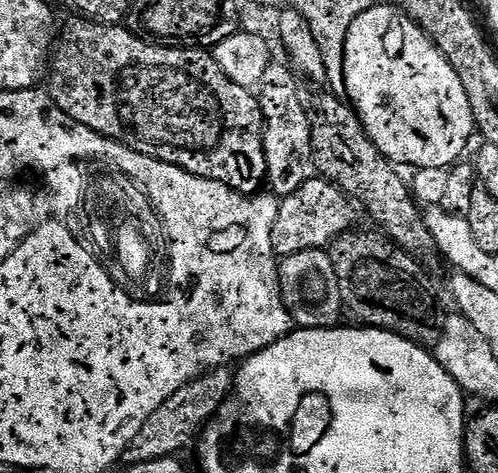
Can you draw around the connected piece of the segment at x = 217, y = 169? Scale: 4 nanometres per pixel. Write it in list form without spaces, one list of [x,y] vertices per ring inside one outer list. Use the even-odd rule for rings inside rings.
[[[73,18],[77,20],[73,20],[69,25],[62,27],[59,32],[59,39],[55,44],[55,51],[51,56],[51,67],[47,72],[47,91],[50,96],[53,97],[53,100],[59,106],[59,110],[63,110],[71,117],[71,119],[76,122],[76,124],[81,124],[85,129],[90,128],[91,130],[95,130],[97,132],[98,137],[104,138],[106,141],[108,140],[120,140],[122,144],[126,144],[129,148],[134,148],[137,151],[137,154],[147,154],[151,158],[155,158],[156,160],[162,160],[163,162],[167,162],[168,164],[174,164],[175,166],[179,166],[183,170],[187,170],[191,174],[195,174],[196,176],[202,176],[203,178],[207,178],[208,180],[214,180],[215,182],[219,182],[220,184],[228,184],[230,188],[235,189],[237,192],[242,192],[244,196],[252,196],[254,194],[260,193],[262,191],[262,186],[266,183],[267,175],[266,172],[268,170],[267,162],[265,161],[264,154],[264,114],[261,111],[261,101],[258,99],[256,95],[250,89],[244,88],[243,86],[239,86],[235,82],[231,82],[231,78],[227,78],[227,74],[223,74],[223,70],[219,70],[219,62],[215,62],[215,58],[213,57],[212,51],[206,50],[205,48],[164,48],[161,44],[154,44],[148,40],[140,40],[134,32],[129,31],[128,27],[118,26],[116,24],[99,24],[95,20],[91,20],[88,18]]]

